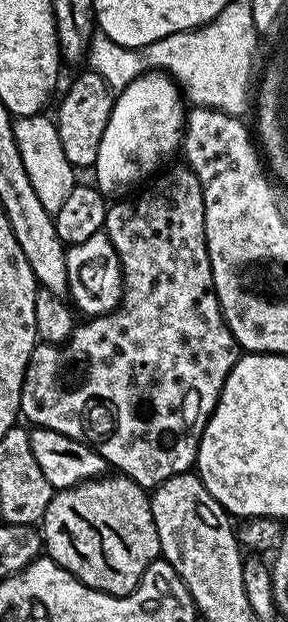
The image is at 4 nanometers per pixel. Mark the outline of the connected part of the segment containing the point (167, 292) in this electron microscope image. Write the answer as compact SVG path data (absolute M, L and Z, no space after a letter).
M180 165L175 167L174 170L166 169L160 176L154 177L148 185L141 188L146 188L146 190L138 189L132 196L122 197L120 200L114 201L117 202L114 206L112 203L106 209L103 233L111 240L111 244L119 256L119 264L121 265L121 304L110 314L99 314L90 317L85 320L82 326L81 323L74 325L73 333L65 342L58 345L38 344L31 352L31 360L25 369L25 379L21 389L20 413L23 418L26 418L26 420L24 419L26 423L33 422L29 424L43 430L63 432L63 436L71 436L75 440L87 444L95 452L99 452L99 456L103 456L105 463L112 467L114 471L124 474L125 477L135 480L135 484L146 488L159 487L171 476L194 469L197 461L197 449L201 443L207 420L212 416L215 404L221 395L223 384L239 357L237 341L233 333L230 332L225 317L221 314L219 300L213 290L211 262L207 256L207 244L205 243L203 188L199 184L194 171L190 170L188 165Z

